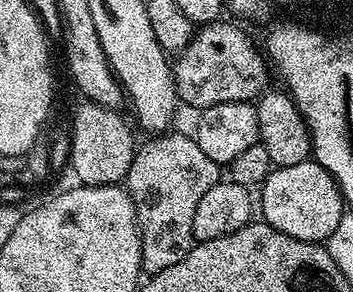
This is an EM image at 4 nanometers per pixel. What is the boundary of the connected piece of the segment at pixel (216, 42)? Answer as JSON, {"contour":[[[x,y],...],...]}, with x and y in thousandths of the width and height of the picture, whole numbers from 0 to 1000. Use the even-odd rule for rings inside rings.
{"contour":[[[637,68],[603,72],[586,86],[567,86],[561,99],[550,106],[541,120],[541,144],[521,164],[518,171],[504,175],[501,195],[507,202],[493,202],[490,212],[490,250],[496,260],[496,318],[504,322],[510,353],[524,366],[530,363],[555,363],[555,380],[572,384],[578,377],[589,377],[595,363],[612,363],[615,356],[649,356],[652,349],[711,349],[714,342],[731,339],[737,325],[748,318],[759,305],[756,295],[756,240],[762,253],[762,216],[751,195],[748,175],[742,168],[734,171],[720,158],[717,147],[700,134],[697,116],[674,103],[666,89],[652,89],[649,79],[637,75]]]}

